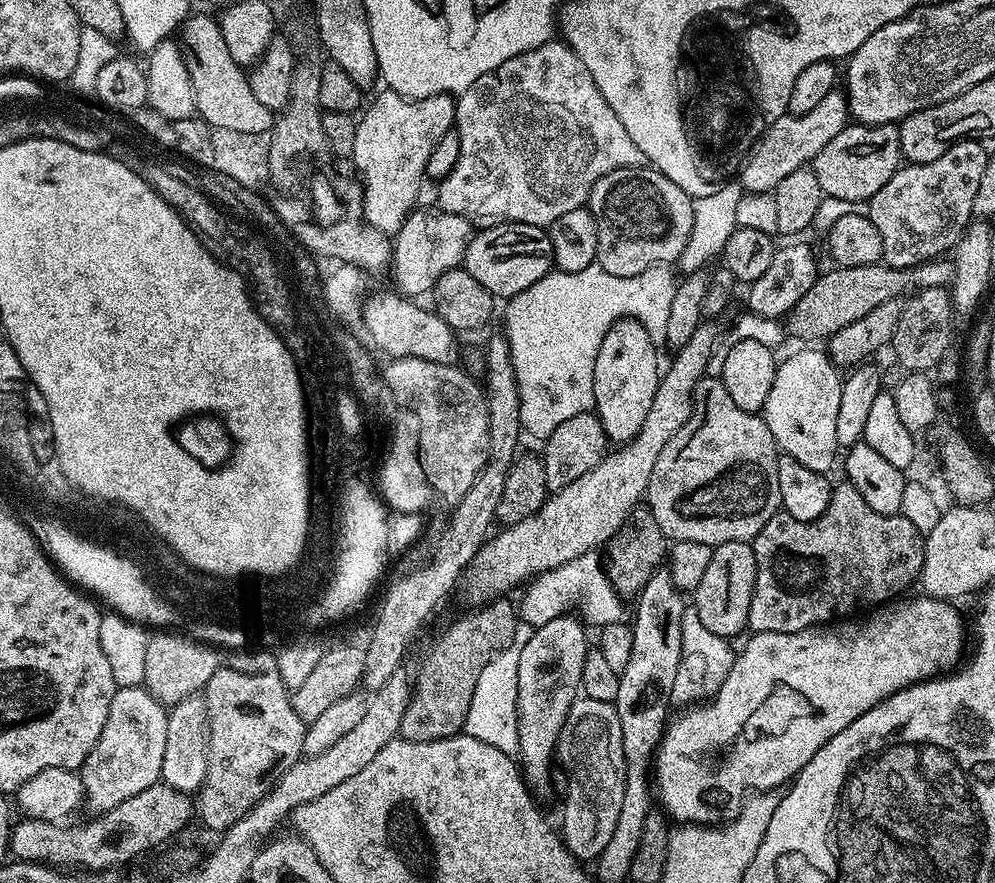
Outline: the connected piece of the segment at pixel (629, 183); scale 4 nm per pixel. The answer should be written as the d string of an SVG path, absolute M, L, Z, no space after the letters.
M651 166L619 168L594 182L586 205L598 226L596 263L606 274L637 276L655 264L675 265L694 226L693 197Z

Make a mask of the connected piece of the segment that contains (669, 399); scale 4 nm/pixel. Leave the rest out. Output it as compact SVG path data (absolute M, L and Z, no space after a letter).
M702 322L698 330L690 334L688 341L675 349L676 357L666 364L658 390L654 390L646 422L642 422L642 430L638 430L638 434L632 440L612 450L616 452L609 451L604 459L598 462L598 466L594 466L594 470L582 474L582 478L574 478L570 486L555 489L537 512L521 520L511 521L500 533L497 531L495 535L485 540L462 575L462 588L464 586L466 599L476 600L472 602L484 602L489 598L503 597L511 588L519 589L525 582L531 581L543 572L554 570L587 552L603 549L619 533L616 531L627 522L628 515L636 508L636 503L639 500L641 503L645 499L650 474L654 474L654 462L658 462L658 454L662 454L666 442L670 442L670 438L678 434L678 430L692 413L692 391L696 389L700 380L705 379L712 353L718 348L716 328L712 324L715 323Z

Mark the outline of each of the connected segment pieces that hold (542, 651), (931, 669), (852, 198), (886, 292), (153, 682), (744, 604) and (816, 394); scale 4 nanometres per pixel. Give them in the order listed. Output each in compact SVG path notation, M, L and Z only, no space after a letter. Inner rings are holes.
M565 614L554 618L550 622L546 622L541 628L535 629L531 634L532 637L529 638L525 644L521 643L519 645L520 653L518 654L518 746L520 751L518 753L518 764L522 769L522 775L529 785L533 789L544 788L548 784L548 771L551 770L552 764L554 768L554 747L556 744L556 738L562 726L566 722L566 714L570 710L570 706L576 699L578 699L578 689L580 688L580 683L582 682L582 662L586 660L586 654L590 651L590 644L588 644L588 636L586 633L585 625L581 623L575 615Z
M916 594L913 600L904 599L908 598L900 598L895 602L885 602L879 605L875 610L869 611L872 613L865 620L852 618L847 622L832 622L827 626L817 626L801 632L787 632L786 634L757 632L749 635L748 645L741 652L739 649L738 655L732 661L730 674L726 674L726 682L722 682L722 686L716 691L715 696L707 702L697 702L685 707L681 711L684 713L681 716L673 715L665 727L664 736L656 747L654 757L654 792L659 803L660 800L664 803L663 811L673 821L676 819L676 822L681 825L723 825L739 814L744 806L744 801L748 799L750 794L764 794L769 790L776 790L772 788L778 787L779 784L785 783L784 785L787 785L795 780L796 775L806 766L806 762L810 762L810 758L814 758L814 754L818 754L818 750L822 750L822 746L826 746L826 742L830 738L834 738L834 734L846 730L846 726L850 726L850 722L862 718L862 714L866 714L866 710L870 710L886 698L898 694L898 690L909 688L912 684L920 684L924 680L932 679L933 676L953 671L965 655L964 620L960 617L959 610L956 609L957 605L947 600L935 600L933 596L923 594Z
M859 122L849 123L818 154L810 165L818 178L818 186L825 196L850 202L853 206L872 200L892 175L902 167L900 155L900 129L896 124L869 126Z
M948 258L927 260L913 268L891 268L883 262L870 266L829 267L829 272L821 271L816 277L814 286L788 311L786 332L789 337L797 336L800 342L826 342L842 326L858 322L858 318L870 314L874 306L882 302L911 297L921 288L948 288L952 283L952 261ZM820 340L820 341L816 341Z
M160 630L149 635L146 642L146 664L143 687L155 700L165 706L182 702L188 696L203 693L210 674L222 666L221 653L211 644L200 643L187 635L175 636L172 630Z
M747 540L722 542L712 549L712 557L704 571L702 582L698 582L694 593L694 607L702 626L725 638L733 638L748 628L750 602L754 594L756 563L754 550Z
M804 346L801 352L788 356L779 361L774 374L774 386L770 386L770 394L766 394L766 402L762 409L762 415L766 426L770 426L770 434L776 439L776 447L781 453L794 462L802 462L806 470L815 472L831 473L832 463L838 453L838 402L842 398L841 369L837 368L828 356L827 351L818 349L816 346Z

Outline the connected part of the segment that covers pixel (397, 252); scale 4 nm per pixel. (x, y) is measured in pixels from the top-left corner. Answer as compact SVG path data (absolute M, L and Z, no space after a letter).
M420 206L409 212L394 234L390 273L396 279L395 291L401 296L420 298L423 292L431 293L442 274L463 265L466 246L474 235L473 225L466 218L431 207Z

